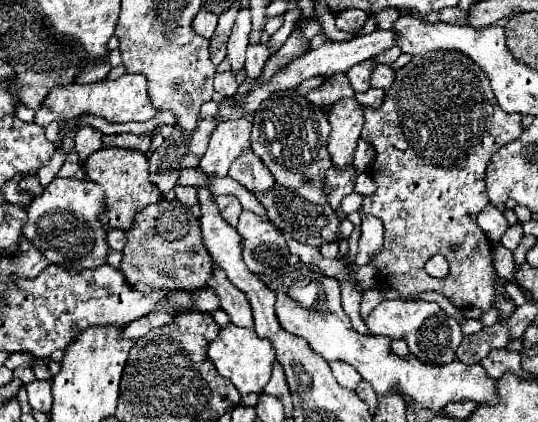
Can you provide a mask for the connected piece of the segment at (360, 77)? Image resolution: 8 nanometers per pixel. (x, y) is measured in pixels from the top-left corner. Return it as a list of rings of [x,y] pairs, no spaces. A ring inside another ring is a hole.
[[[372,59],[368,61],[362,61],[362,63],[356,63],[348,73],[348,81],[350,81],[350,87],[354,89],[354,93],[366,93],[368,87],[370,87],[370,73],[372,69],[376,67],[376,63]]]

